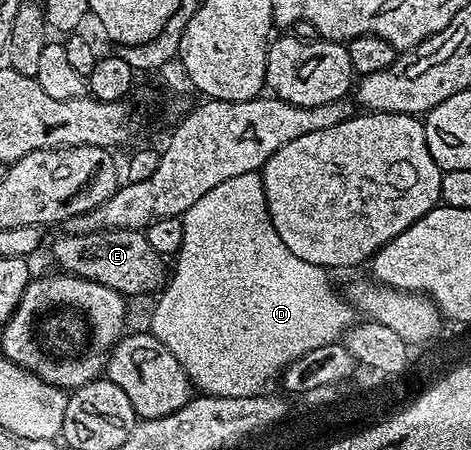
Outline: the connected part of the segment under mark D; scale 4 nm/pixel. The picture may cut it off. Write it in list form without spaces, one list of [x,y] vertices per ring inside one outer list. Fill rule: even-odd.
[[[258,173],[242,174],[233,176],[225,180],[225,184],[217,184],[217,188],[209,188],[193,208],[189,208],[181,215],[183,220],[183,243],[177,255],[179,267],[172,269],[169,274],[169,281],[164,285],[161,293],[154,299],[155,307],[151,310],[150,333],[155,335],[169,352],[177,358],[181,368],[191,379],[192,387],[196,391],[212,398],[248,398],[257,396],[255,390],[259,390],[267,378],[279,366],[283,365],[288,358],[294,358],[295,355],[304,355],[305,352],[313,352],[313,348],[321,348],[330,342],[337,342],[342,339],[343,335],[355,325],[357,321],[357,311],[350,302],[339,298],[331,291],[331,286],[327,283],[328,271],[322,266],[309,264],[309,260],[301,260],[281,244],[281,236],[277,236],[277,228],[273,228],[273,220],[269,216],[269,208],[265,200],[265,188],[263,179]]]

